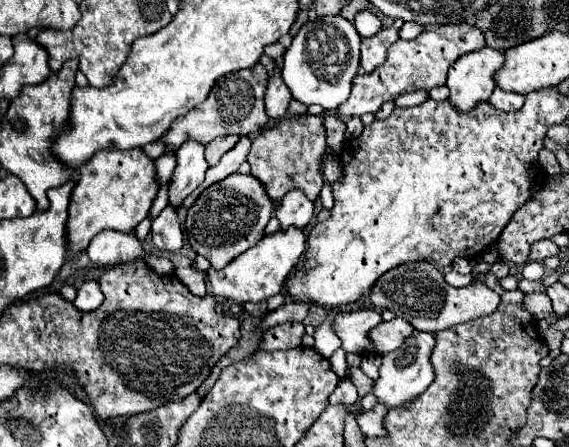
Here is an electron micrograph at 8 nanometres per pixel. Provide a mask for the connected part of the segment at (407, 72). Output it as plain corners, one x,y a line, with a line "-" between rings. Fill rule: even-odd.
456,23
456,25
440,25
434,31
424,31
412,41
398,39
394,45
388,49
388,57
382,67
376,67
372,73
356,75
352,81
352,93
348,101
344,101
338,109
336,115
342,119
350,119
354,115
364,115
364,113
376,113
384,101
396,99
398,95
410,93
414,89
432,89
436,85
446,83
446,73
450,65
464,53
472,53
482,49
484,35
478,27
468,25
468,23

